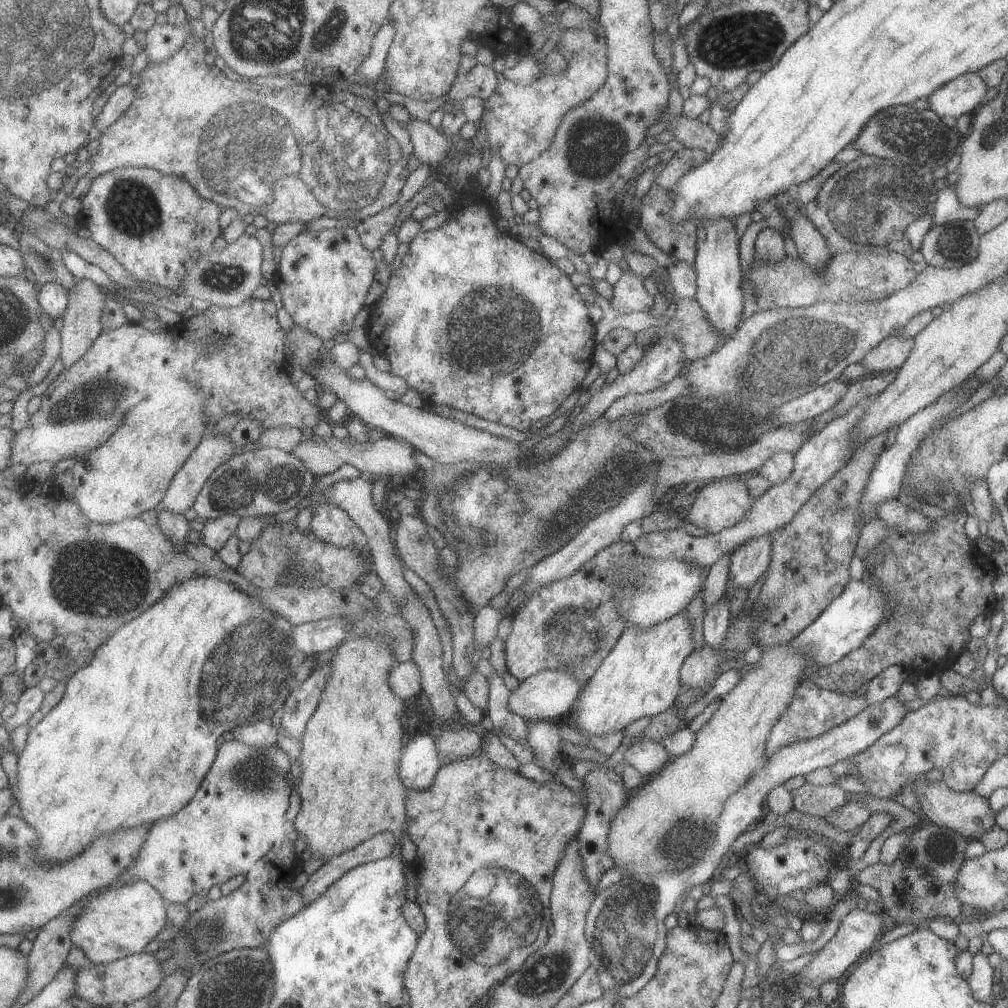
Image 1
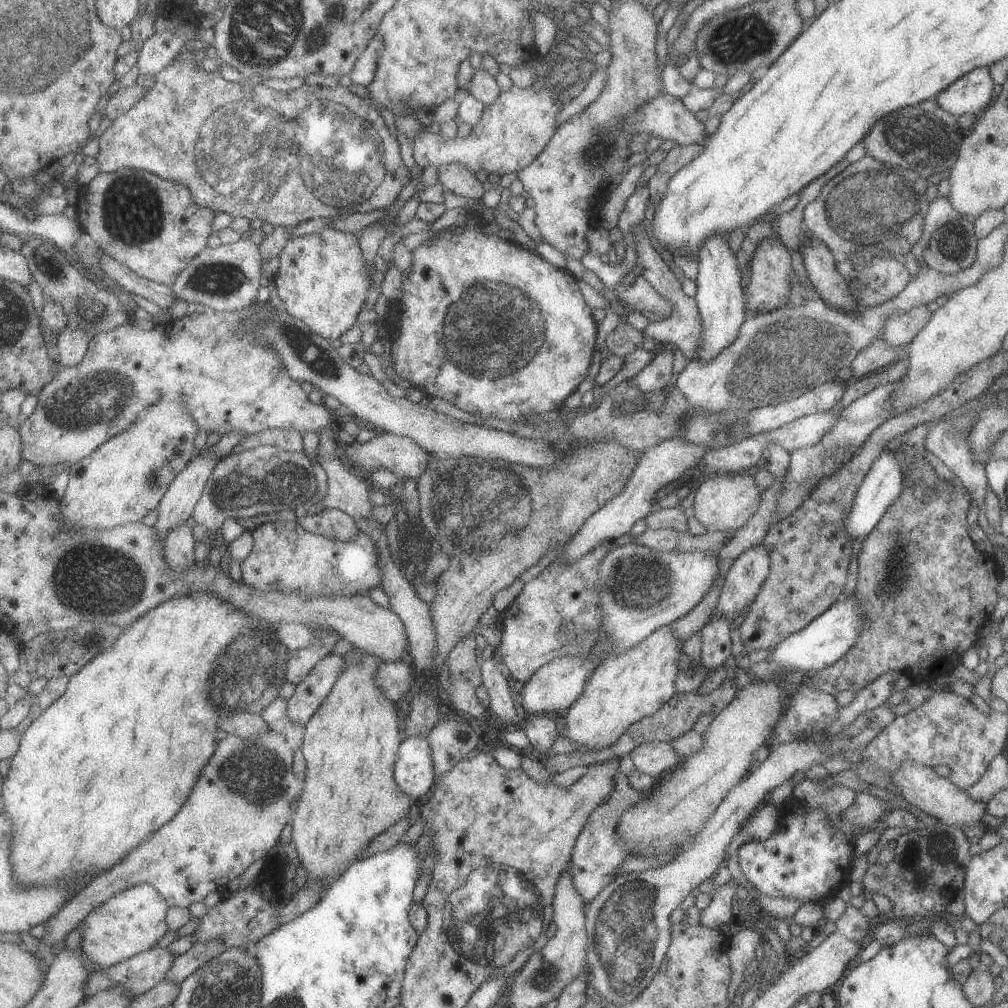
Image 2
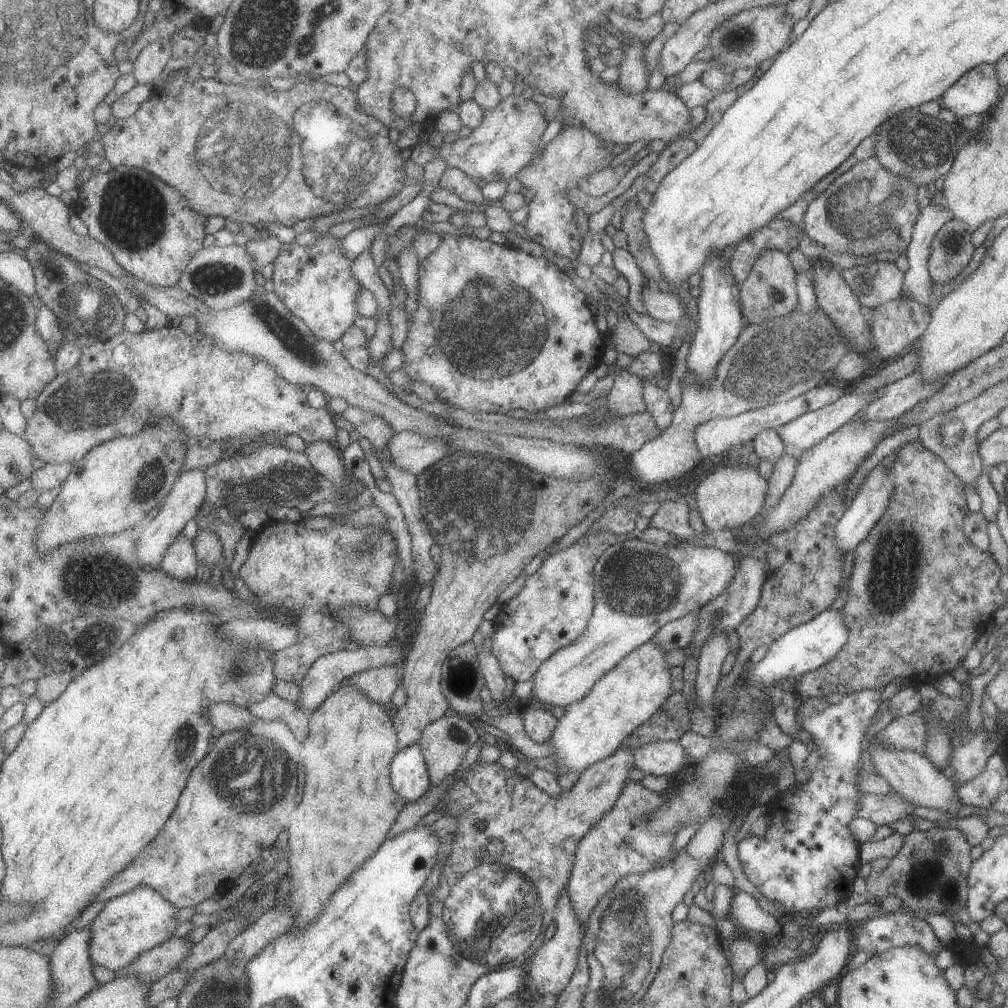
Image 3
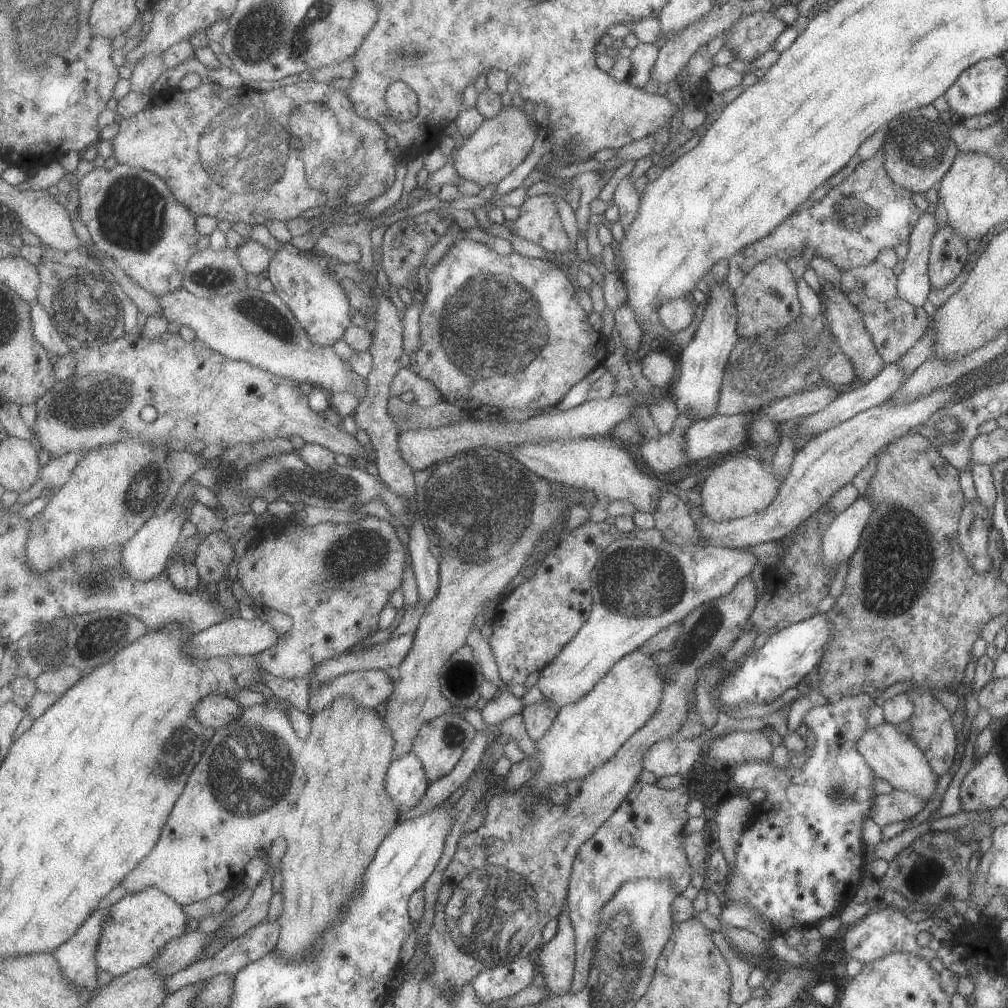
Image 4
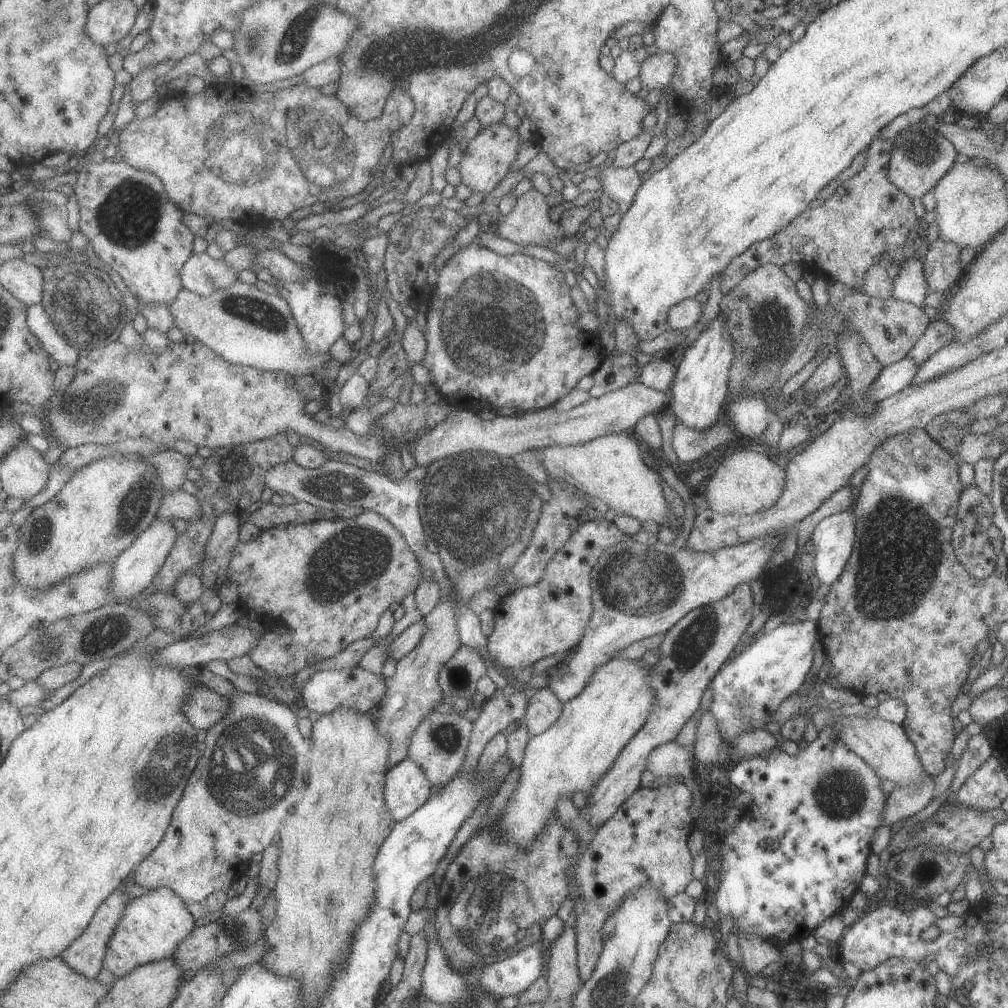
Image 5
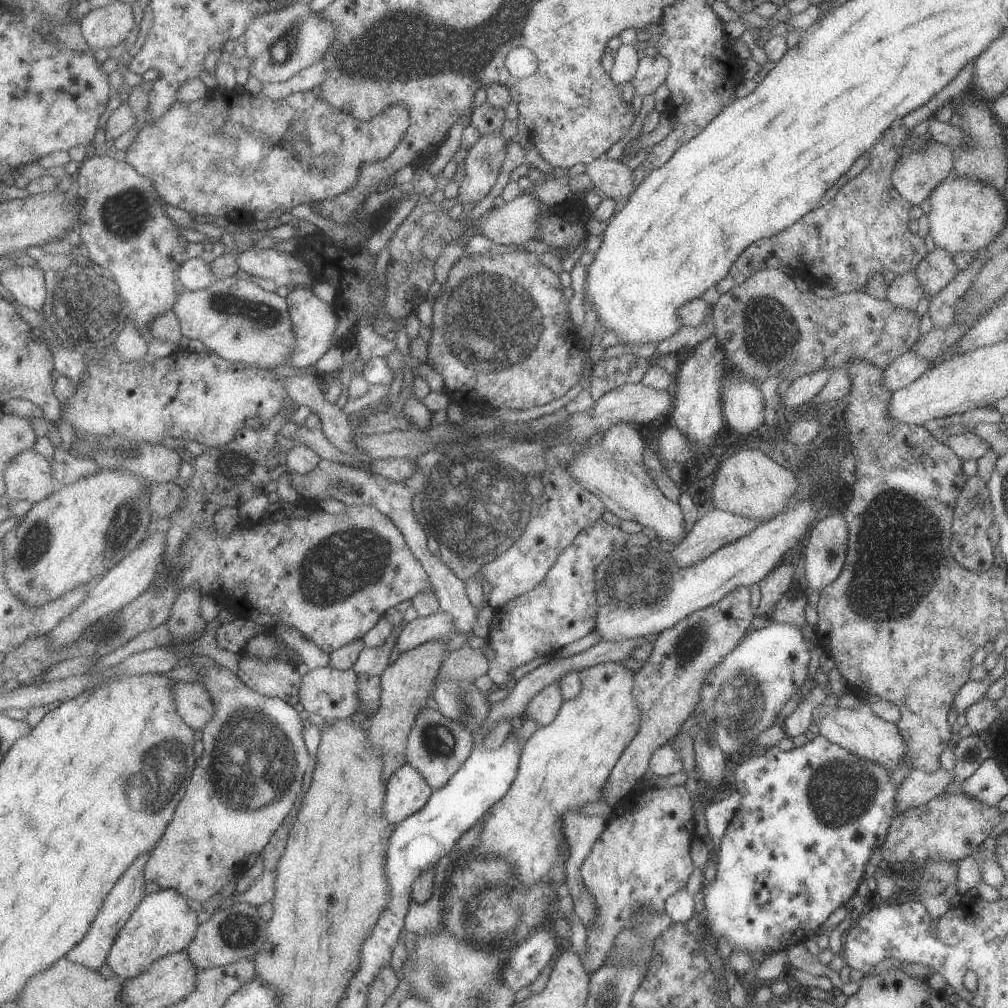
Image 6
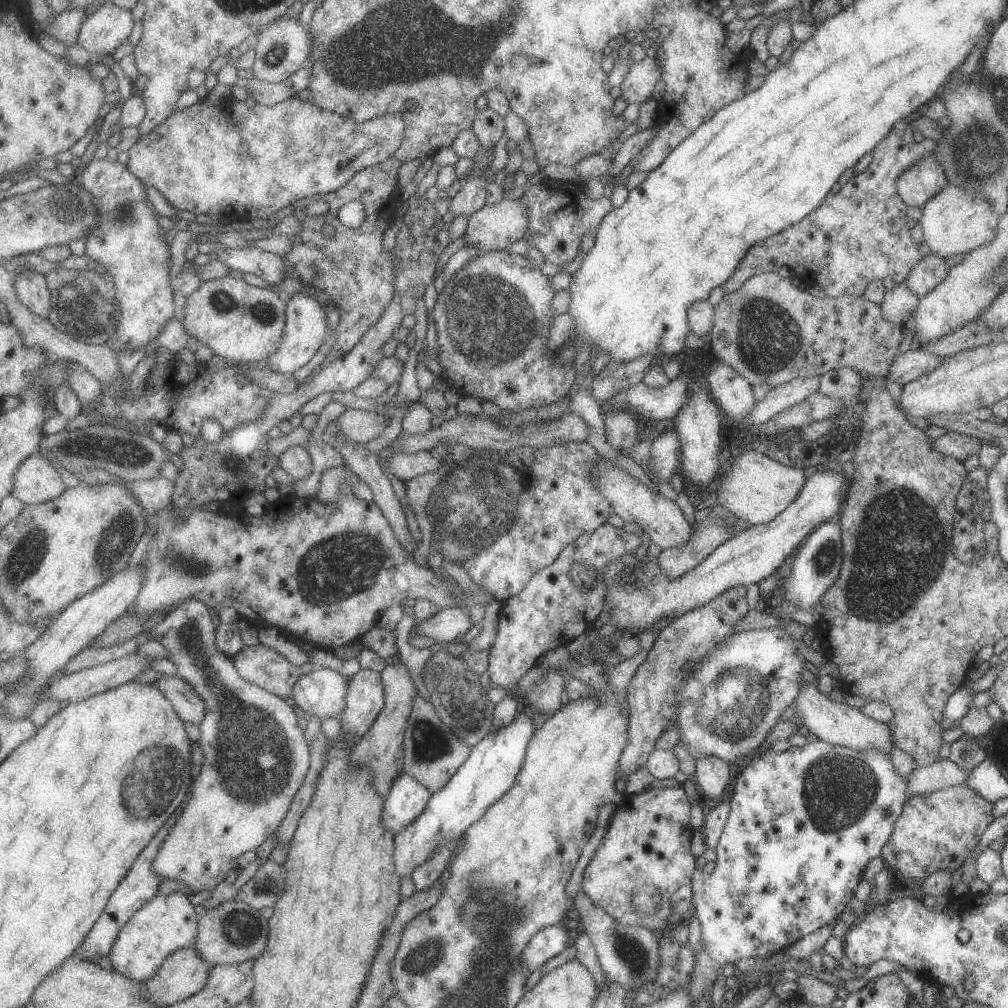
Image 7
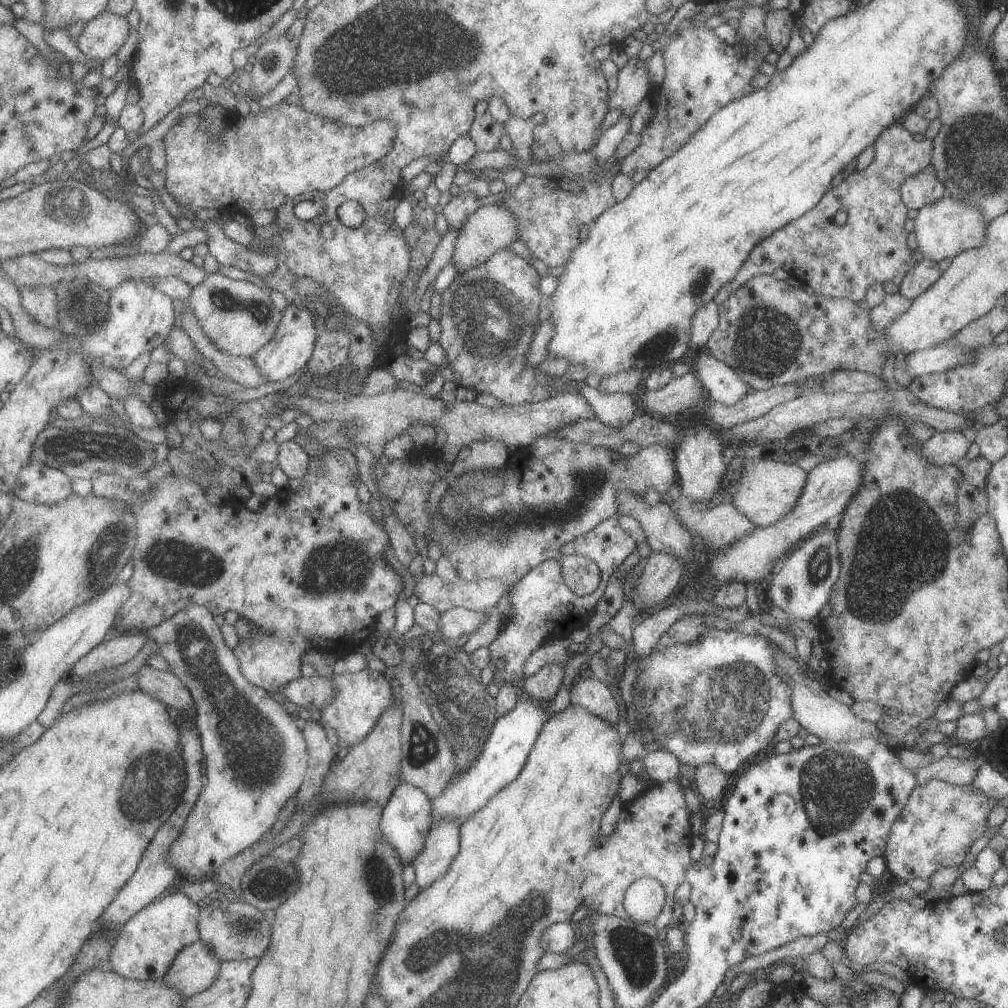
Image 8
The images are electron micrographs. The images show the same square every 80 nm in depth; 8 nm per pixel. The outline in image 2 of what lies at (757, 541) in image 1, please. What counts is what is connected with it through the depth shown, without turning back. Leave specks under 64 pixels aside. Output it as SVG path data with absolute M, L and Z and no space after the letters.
M762 543L741 552L724 576L715 615L725 617L730 623L753 601L767 578L769 563L767 549Z

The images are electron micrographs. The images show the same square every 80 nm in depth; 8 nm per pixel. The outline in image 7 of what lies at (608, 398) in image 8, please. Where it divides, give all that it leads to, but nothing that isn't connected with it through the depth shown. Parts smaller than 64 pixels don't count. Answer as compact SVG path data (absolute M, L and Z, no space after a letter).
M607 402L599 404L604 422L604 436L607 444L629 456L638 439L637 419L627 411L617 411Z

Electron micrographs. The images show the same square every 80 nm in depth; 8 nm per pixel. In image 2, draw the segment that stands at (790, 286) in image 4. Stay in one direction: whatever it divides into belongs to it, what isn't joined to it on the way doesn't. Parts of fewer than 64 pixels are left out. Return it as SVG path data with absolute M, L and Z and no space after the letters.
M771 235L760 240L754 248L754 253L750 260L750 282L743 289L745 314L764 313L779 307L786 306L788 301L788 282L786 276L791 273L792 264L785 245Z

